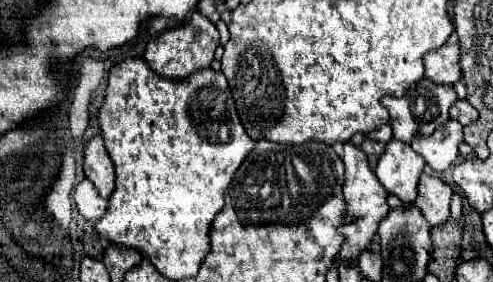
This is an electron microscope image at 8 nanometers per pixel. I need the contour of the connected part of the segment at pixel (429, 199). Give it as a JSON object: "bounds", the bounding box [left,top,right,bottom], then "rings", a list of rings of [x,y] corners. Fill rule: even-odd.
{"bounds":[416,173,452,227],"rings":[[[422,173],[418,183],[416,205],[422,209],[426,221],[432,227],[438,227],[450,217],[450,197],[452,197],[450,185],[446,185],[442,179],[430,173]]]}

